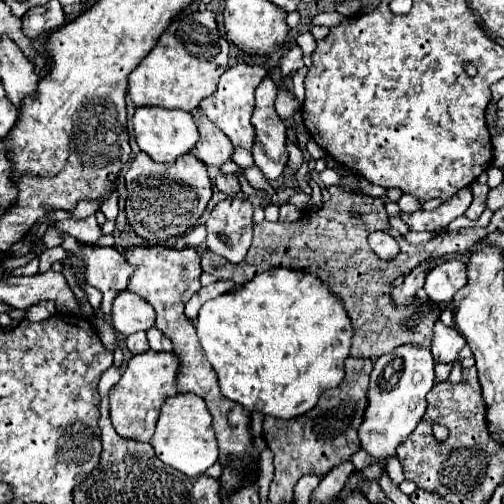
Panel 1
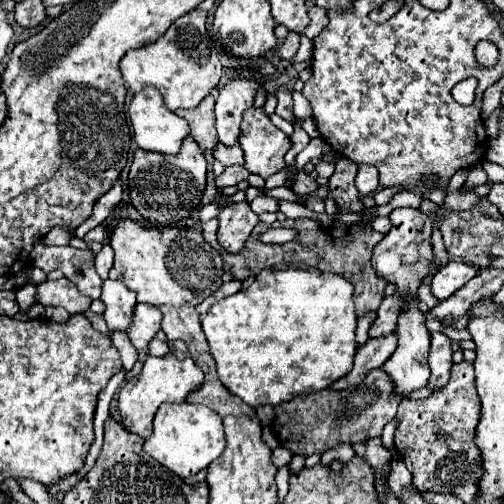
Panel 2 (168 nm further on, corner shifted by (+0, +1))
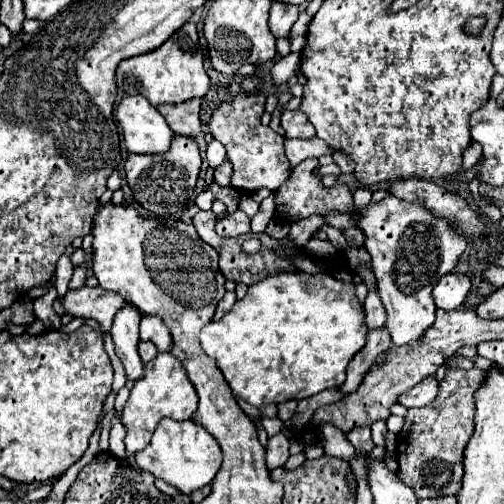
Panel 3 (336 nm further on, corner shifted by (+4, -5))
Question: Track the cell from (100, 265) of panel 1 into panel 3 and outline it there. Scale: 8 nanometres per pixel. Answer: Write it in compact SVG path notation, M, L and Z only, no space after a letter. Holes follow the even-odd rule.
M126 303L124 309L120 309L116 313L112 327L110 327L110 335L112 335L112 341L116 345L116 355L124 363L128 379L134 379L134 381L140 379L142 367L144 367L144 363L138 355L140 319L142 319L142 313L134 305Z

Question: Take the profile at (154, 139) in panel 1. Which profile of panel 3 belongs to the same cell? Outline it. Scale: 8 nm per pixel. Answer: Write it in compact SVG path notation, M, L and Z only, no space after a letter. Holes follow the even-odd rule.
M144 95L124 97L116 107L116 119L122 125L124 143L130 153L166 153L176 135L168 121Z

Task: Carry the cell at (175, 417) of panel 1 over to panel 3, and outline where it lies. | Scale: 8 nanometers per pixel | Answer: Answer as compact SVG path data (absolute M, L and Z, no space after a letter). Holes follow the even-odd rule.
M164 417L160 419L148 447L138 451L134 455L134 461L142 471L148 471L154 477L160 477L166 483L178 487L180 493L192 493L212 483L214 475L220 469L222 453L220 453L218 441L202 425L196 425L192 419L174 421L170 417Z

